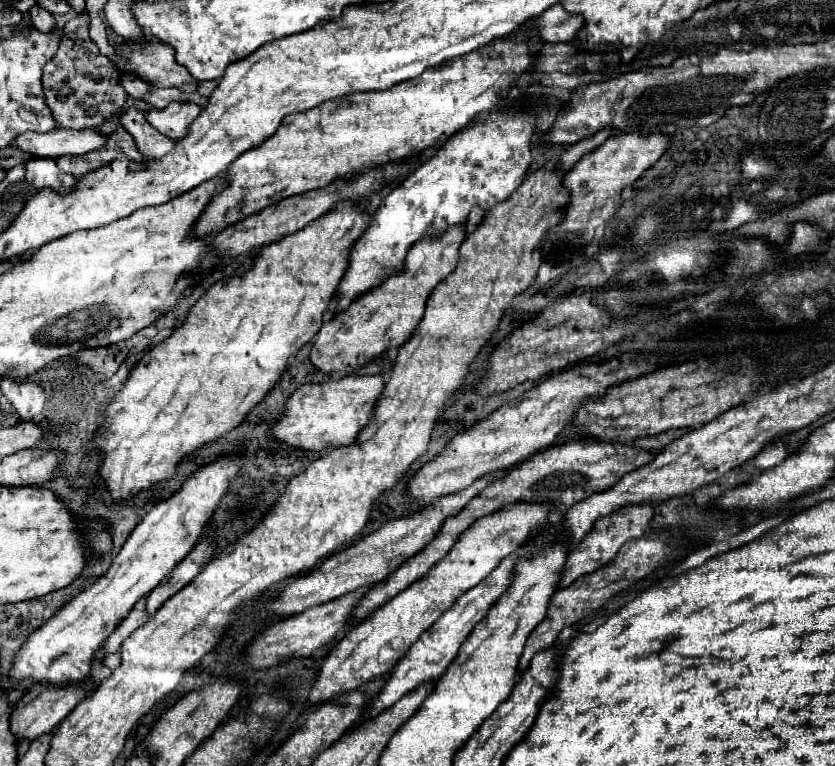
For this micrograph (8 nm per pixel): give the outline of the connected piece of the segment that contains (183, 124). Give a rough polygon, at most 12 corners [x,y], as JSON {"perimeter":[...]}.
{"perimeter":[[171,103],[147,113],[165,137],[179,141],[201,113],[195,103]]}

